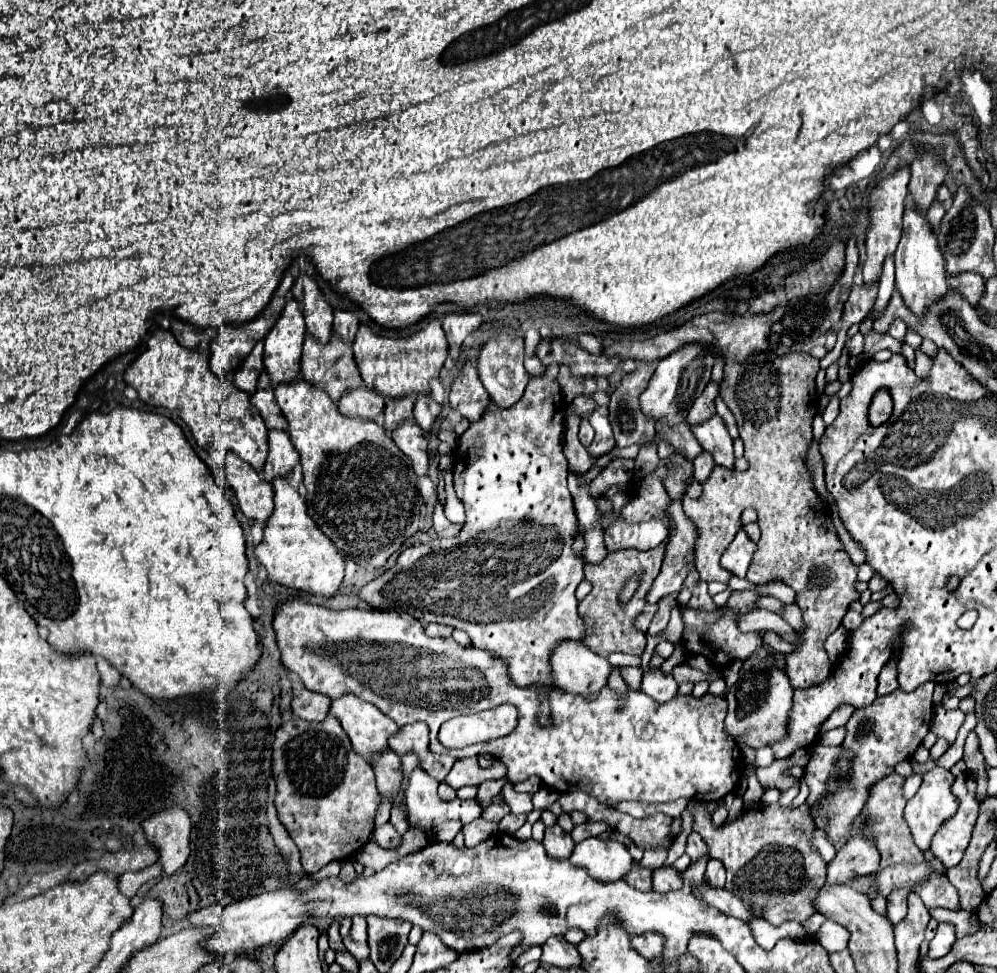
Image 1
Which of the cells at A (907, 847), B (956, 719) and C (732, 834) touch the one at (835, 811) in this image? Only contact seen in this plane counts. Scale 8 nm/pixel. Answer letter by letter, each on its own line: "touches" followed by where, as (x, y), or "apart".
A: touches (866, 800)
B: touches (931, 717)
C: touches (813, 818)

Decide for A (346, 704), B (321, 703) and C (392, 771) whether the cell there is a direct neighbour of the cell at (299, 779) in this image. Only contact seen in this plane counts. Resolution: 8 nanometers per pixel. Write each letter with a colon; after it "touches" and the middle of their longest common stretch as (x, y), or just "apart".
A: touches (349, 739)
B: touches (311, 720)
C: touches (375, 779)

